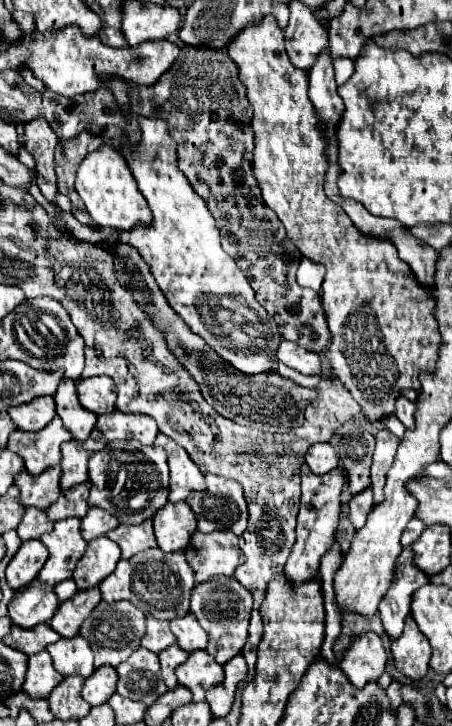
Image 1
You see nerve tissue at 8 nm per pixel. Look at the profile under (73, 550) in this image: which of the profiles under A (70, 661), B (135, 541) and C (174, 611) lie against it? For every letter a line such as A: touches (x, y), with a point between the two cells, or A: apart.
A: apart
B: apart
C: apart

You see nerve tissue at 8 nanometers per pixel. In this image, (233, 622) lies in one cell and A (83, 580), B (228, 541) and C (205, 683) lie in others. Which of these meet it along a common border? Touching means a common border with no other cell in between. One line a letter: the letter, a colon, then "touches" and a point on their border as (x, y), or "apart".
A: apart
B: touches (214, 579)
C: touches (213, 658)

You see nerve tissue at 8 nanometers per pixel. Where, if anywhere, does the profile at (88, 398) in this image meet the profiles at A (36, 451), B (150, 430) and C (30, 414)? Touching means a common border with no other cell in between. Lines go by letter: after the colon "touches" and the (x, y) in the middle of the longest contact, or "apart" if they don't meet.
A: apart
B: touches (106, 413)
C: apart

